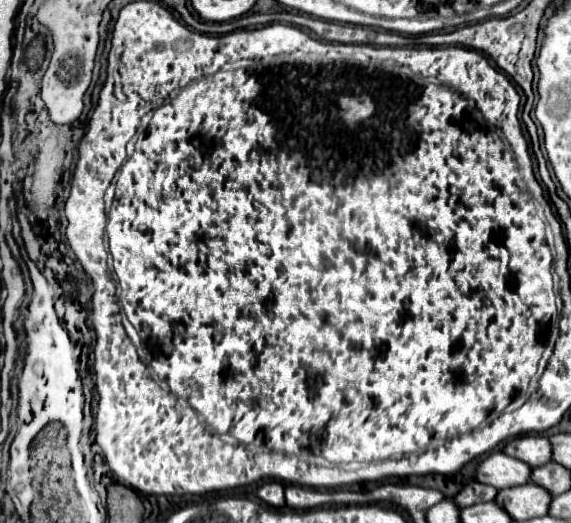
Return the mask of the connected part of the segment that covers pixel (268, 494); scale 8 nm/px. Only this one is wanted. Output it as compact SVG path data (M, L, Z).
M264 483L258 491L256 491L256 495L264 501L264 503L268 503L268 505L272 505L272 507L282 507L284 505L284 487L280 485L280 483Z

